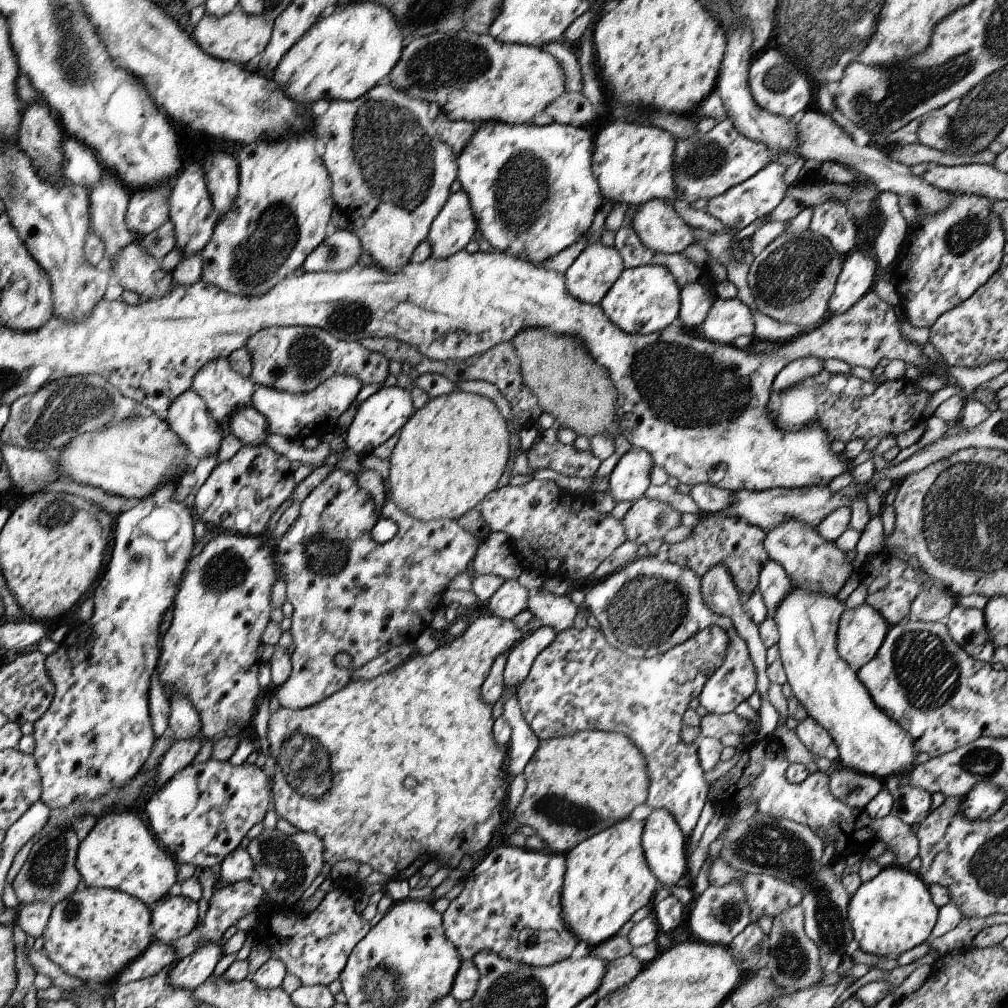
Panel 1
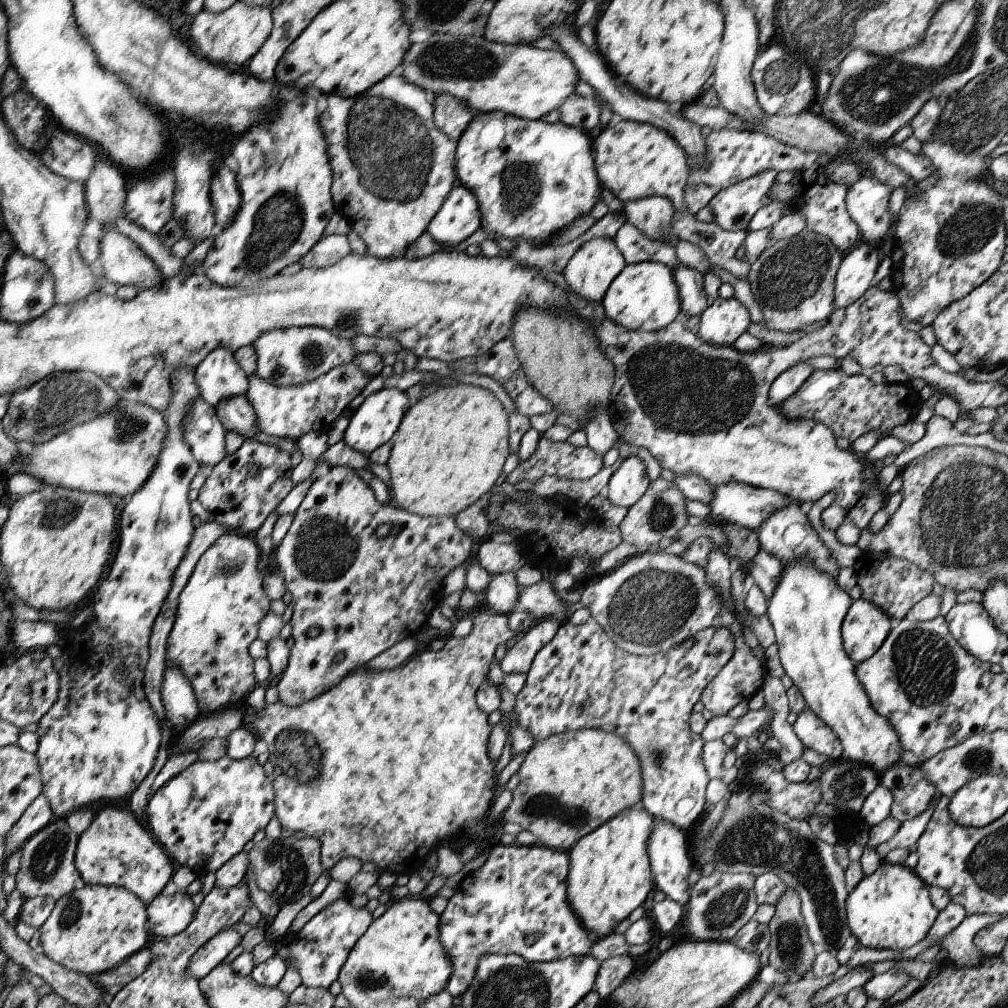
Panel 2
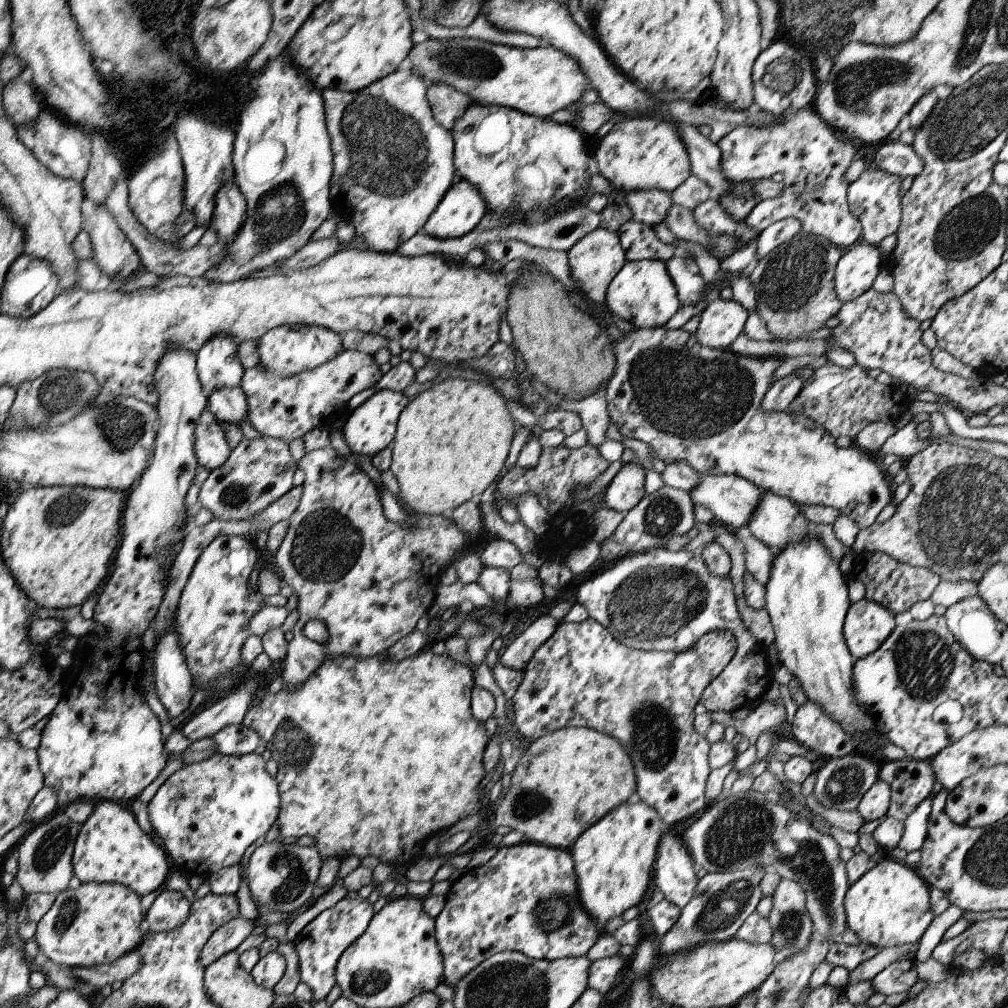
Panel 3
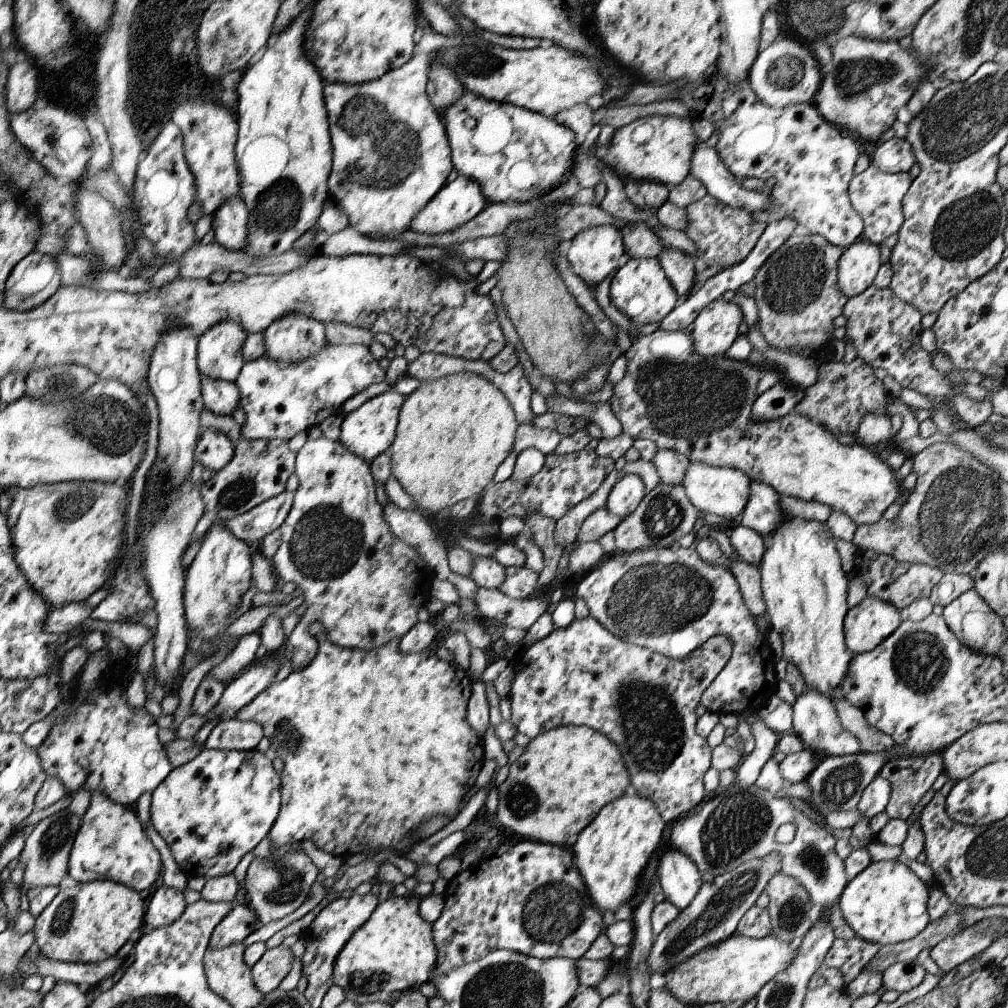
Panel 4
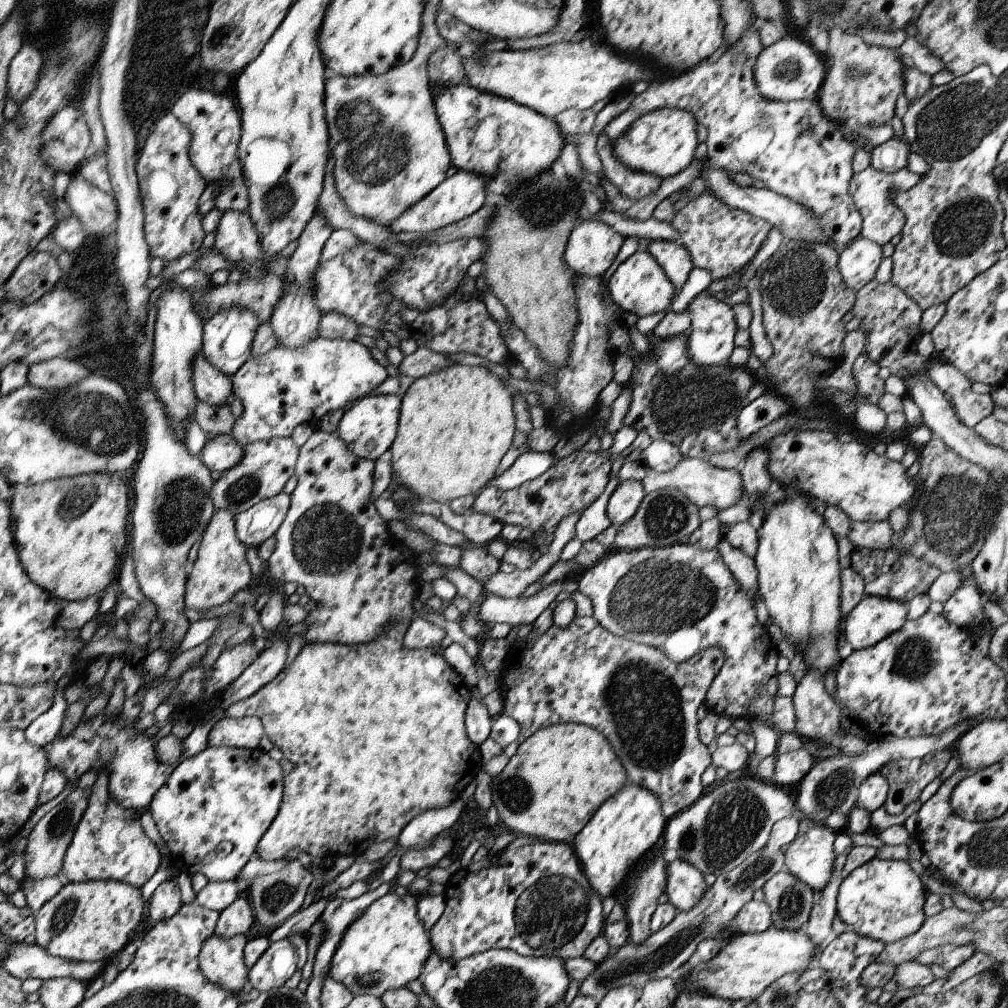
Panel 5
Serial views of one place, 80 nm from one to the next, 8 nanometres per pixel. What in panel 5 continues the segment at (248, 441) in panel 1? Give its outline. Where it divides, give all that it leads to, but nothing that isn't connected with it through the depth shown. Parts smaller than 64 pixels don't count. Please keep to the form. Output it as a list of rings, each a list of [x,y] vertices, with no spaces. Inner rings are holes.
[[[200,352],[192,364],[193,384],[198,398],[210,406],[222,406],[232,402],[235,396],[231,377],[213,367],[205,358]]]

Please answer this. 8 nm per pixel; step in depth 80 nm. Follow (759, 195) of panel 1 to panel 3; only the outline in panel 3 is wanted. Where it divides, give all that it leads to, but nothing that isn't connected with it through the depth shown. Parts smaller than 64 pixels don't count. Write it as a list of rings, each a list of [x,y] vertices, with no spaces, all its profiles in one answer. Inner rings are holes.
[[[750,181],[732,183],[729,191],[716,196],[716,200],[719,201],[727,215],[735,221],[746,220],[754,211],[754,208],[762,202],[754,193]]]

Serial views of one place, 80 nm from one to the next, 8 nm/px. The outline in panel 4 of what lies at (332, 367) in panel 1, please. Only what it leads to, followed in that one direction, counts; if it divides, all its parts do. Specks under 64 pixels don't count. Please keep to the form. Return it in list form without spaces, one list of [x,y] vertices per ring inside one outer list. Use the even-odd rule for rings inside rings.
[[[290,315],[275,320],[263,332],[265,354],[283,365],[291,365],[321,353],[329,344],[325,324],[312,317]]]

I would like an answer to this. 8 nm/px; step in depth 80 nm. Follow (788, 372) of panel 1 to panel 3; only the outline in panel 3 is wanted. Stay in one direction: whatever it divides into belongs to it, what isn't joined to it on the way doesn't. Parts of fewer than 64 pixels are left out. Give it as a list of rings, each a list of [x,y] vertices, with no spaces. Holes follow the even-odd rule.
[[[788,373],[784,378],[772,382],[763,407],[765,411],[787,411],[790,403],[803,387],[803,381],[796,373]]]

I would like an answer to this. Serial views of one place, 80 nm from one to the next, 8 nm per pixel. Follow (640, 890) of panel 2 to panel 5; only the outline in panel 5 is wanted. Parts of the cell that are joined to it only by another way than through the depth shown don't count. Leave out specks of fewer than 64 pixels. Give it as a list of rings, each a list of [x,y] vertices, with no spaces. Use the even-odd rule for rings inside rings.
[[[626,784],[595,812],[591,822],[576,836],[572,847],[592,888],[602,900],[608,899],[626,878],[630,866],[658,842],[664,826],[667,824],[659,797],[638,785]]]

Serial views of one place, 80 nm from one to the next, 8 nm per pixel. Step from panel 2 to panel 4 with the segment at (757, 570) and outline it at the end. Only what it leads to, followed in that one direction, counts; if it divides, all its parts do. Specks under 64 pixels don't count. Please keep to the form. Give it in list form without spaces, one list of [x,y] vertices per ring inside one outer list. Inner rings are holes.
[[[735,525],[730,542],[738,558],[746,564],[760,567],[767,549],[767,541],[757,532],[742,525]]]

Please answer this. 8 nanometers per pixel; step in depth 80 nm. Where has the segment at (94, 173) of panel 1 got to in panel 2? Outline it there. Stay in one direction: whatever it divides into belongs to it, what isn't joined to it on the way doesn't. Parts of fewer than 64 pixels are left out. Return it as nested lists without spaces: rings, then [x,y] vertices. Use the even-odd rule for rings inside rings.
[[[56,130],[50,136],[44,164],[56,174],[84,184],[94,170],[98,153],[96,145],[84,137]]]

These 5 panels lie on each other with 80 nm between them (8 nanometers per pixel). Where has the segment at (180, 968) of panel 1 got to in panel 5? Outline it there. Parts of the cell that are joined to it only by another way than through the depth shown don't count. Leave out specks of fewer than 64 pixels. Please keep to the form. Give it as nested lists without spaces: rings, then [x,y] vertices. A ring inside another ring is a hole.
[[[240,893],[239,897],[226,907],[215,926],[214,934],[231,939],[236,935],[244,935],[254,924],[255,916],[253,906],[246,894]]]

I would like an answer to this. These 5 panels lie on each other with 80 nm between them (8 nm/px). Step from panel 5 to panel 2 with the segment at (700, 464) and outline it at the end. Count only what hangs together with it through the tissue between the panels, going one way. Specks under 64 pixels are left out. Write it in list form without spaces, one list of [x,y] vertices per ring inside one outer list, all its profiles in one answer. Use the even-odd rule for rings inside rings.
[[[730,482],[727,485],[720,485],[713,489],[715,491],[711,501],[711,520],[736,523],[753,531],[757,531],[763,521],[769,519],[772,513],[796,502],[790,496],[786,496],[777,490],[761,489],[739,482]]]

